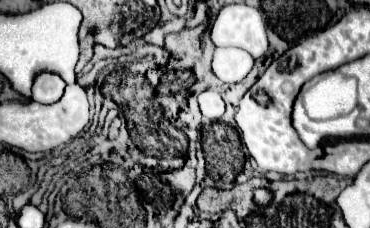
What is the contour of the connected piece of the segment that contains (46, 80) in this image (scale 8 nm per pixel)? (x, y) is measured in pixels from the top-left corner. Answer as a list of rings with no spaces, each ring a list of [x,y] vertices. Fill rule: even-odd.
[[[42,72],[34,80],[32,100],[40,102],[40,104],[54,104],[54,102],[60,100],[64,88],[66,88],[66,82],[58,74]]]

